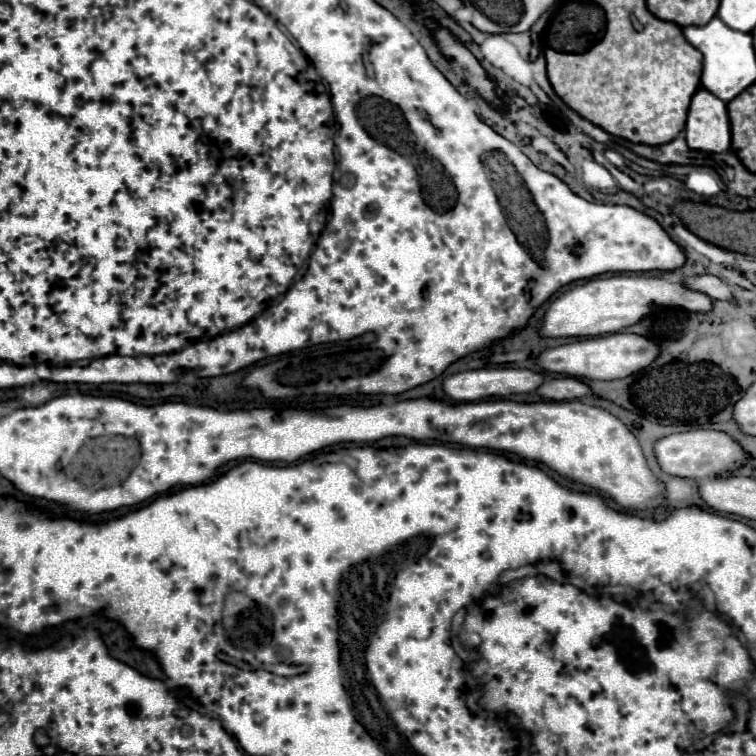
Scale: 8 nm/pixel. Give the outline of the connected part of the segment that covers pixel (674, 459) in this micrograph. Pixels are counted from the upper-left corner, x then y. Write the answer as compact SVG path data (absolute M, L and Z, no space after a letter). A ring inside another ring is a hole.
M693 429L693 431L661 437L653 445L653 453L657 457L661 471L665 471L667 475L687 477L687 479L695 479L695 481L721 475L723 471L731 471L731 469L747 463L747 455L739 443L735 443L727 433L711 431L711 429Z

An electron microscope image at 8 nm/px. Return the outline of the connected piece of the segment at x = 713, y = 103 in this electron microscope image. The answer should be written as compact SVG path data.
M699 89L689 107L685 139L695 151L723 153L731 147L727 104L707 89Z

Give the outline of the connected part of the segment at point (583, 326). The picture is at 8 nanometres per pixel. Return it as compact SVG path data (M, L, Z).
M613 275L601 279L589 279L573 289L561 293L545 311L537 333L541 337L597 337L605 333L617 333L629 325L635 325L649 315L651 305L675 305L687 311L709 311L711 299L699 291L689 291L681 283L671 283L659 277L627 277Z

